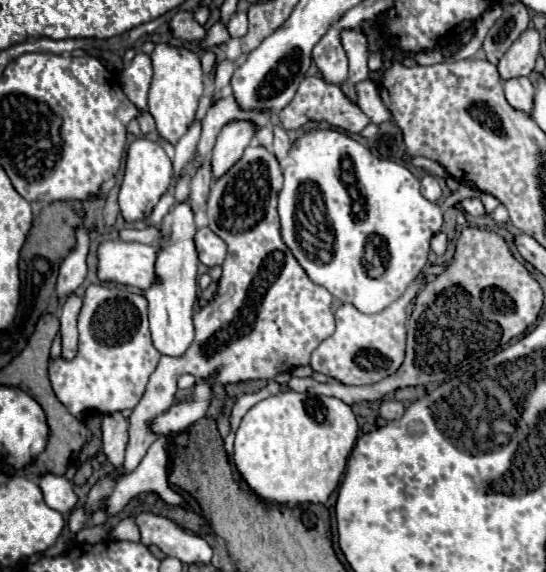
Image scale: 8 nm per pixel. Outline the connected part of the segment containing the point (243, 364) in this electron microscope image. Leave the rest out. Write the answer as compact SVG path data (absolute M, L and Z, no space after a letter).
M256 143L244 151L242 159L224 177L220 177L220 181L212 183L206 211L208 227L228 243L228 255L222 263L224 271L218 281L218 291L212 301L208 301L208 305L194 313L196 337L188 353L184 353L184 357L162 357L156 371L150 375L142 399L132 409L128 429L130 441L126 445L126 457L122 463L124 475L130 475L138 467L152 441L160 437L150 431L150 421L152 417L164 413L168 405L172 405L172 397L176 395L176 379L182 373L192 373L196 379L200 379L208 377L208 373L212 373L216 365L224 365L224 373L220 373L220 385L250 379L270 381L280 373L292 371L300 365L308 365L312 351L334 333L334 313L330 309L332 295L324 287L310 281L304 269L300 269L300 263L292 257L292 253L288 253L288 247L280 241L280 223L276 217L276 197L280 193L280 185L282 169L278 165L278 159Z

